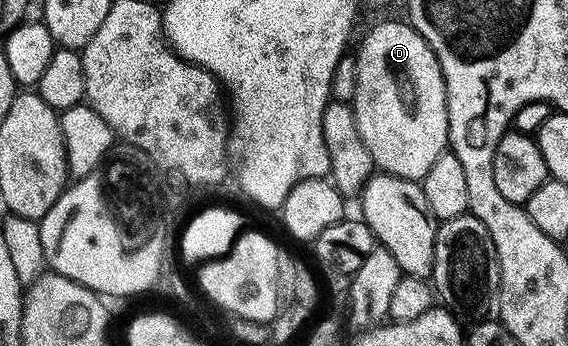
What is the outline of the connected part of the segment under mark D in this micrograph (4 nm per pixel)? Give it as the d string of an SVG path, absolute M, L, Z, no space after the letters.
M385 21L362 39L361 50L355 53L357 93L351 104L357 116L357 130L359 135L363 135L363 143L367 143L367 151L371 151L374 166L380 172L420 182L427 171L431 171L431 163L435 163L435 159L446 152L449 144L445 76L431 47L412 25L401 21Z

